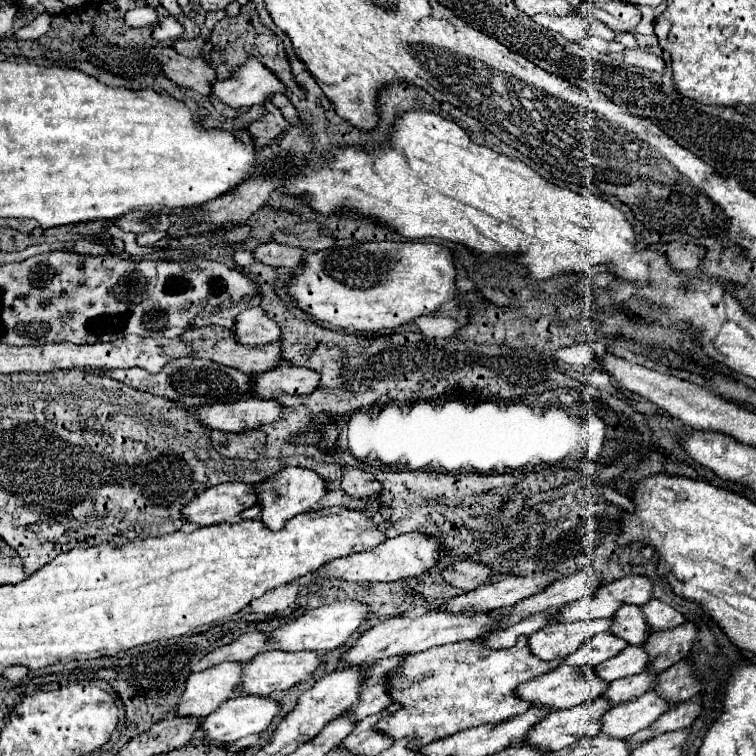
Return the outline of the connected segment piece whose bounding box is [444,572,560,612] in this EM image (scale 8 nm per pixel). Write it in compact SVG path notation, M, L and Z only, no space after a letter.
M558 572L548 574L532 574L532 576L510 576L500 582L480 586L472 592L460 594L444 604L446 610L452 612L466 612L466 610L496 610L504 606L514 606L520 600L542 592L552 582L560 578Z

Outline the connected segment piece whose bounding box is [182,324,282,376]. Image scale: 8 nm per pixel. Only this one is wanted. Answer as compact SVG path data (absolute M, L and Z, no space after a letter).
M202 326L202 328L190 328L188 332L182 334L182 340L188 340L192 348L196 348L194 358L208 358L212 362L232 366L242 370L244 374L262 374L268 372L270 368L276 368L282 364L280 356L280 342L270 342L270 344L260 344L260 346L244 346L236 340L236 332L232 328L222 328L222 326Z

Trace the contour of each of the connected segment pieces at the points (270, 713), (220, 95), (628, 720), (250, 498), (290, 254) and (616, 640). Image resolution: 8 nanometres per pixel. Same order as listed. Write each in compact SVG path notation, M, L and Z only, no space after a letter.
M232 696L228 702L224 702L216 712L208 714L202 724L200 724L200 730L206 732L206 738L212 738L212 740L218 740L222 744L232 744L244 736L250 736L250 734L260 734L264 732L272 720L280 714L282 710L282 704L270 696Z
M250 56L230 80L214 82L212 94L230 108L250 108L254 104L264 104L276 92L284 92L284 88L286 86L280 84L260 60Z
M650 690L636 700L618 704L604 716L604 728L602 734L616 736L616 738L628 738L636 734L642 728L648 728L654 720L658 720L664 712L670 710L670 702L664 700L658 692Z
M224 482L204 490L196 500L184 508L188 522L198 526L214 526L226 520L234 520L242 510L258 502L256 490L246 482Z
M278 242L262 244L254 250L254 256L258 262L276 266L276 268L288 268L288 270L300 270L300 262L304 260L304 250L298 246L286 246Z
M600 632L586 640L576 652L566 656L566 662L570 666L596 666L602 664L604 660L610 660L618 652L622 652L628 646L628 642L616 634Z

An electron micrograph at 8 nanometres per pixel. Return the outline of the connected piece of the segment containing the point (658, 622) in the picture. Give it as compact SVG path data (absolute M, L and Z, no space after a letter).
M652 598L648 604L640 608L644 608L644 616L648 616L648 624L652 624L652 630L668 630L668 628L684 624L686 620L684 614L680 614L670 604L656 598Z

